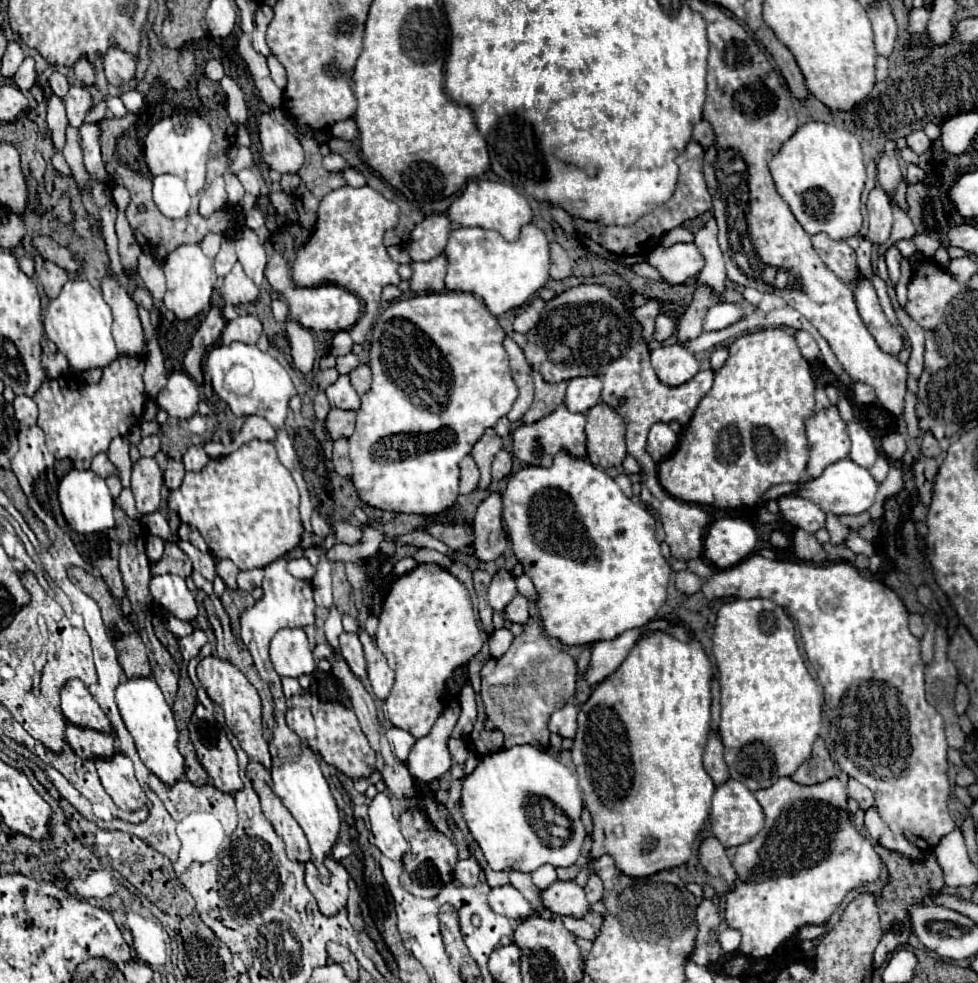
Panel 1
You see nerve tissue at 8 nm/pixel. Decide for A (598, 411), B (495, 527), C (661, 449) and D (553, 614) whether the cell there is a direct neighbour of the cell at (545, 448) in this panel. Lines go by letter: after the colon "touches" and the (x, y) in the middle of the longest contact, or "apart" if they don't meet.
A: touches (585, 435)
B: apart
C: apart
D: touches (556, 457)

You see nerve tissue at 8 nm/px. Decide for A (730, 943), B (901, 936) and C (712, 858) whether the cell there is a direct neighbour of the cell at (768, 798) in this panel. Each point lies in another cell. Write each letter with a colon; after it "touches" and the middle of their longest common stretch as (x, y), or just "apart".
A: touches (740, 936)
B: touches (877, 853)
C: touches (734, 870)

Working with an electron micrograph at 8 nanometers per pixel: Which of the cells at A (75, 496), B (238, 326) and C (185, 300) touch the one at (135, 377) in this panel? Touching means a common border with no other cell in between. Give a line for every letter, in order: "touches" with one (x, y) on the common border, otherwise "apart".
A: touches (82, 469)
B: apart
C: apart

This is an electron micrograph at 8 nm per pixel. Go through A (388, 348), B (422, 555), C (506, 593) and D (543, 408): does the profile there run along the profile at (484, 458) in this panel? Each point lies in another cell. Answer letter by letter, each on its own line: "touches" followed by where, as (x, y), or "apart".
A: touches (479, 438)
B: apart
C: apart
D: apart

